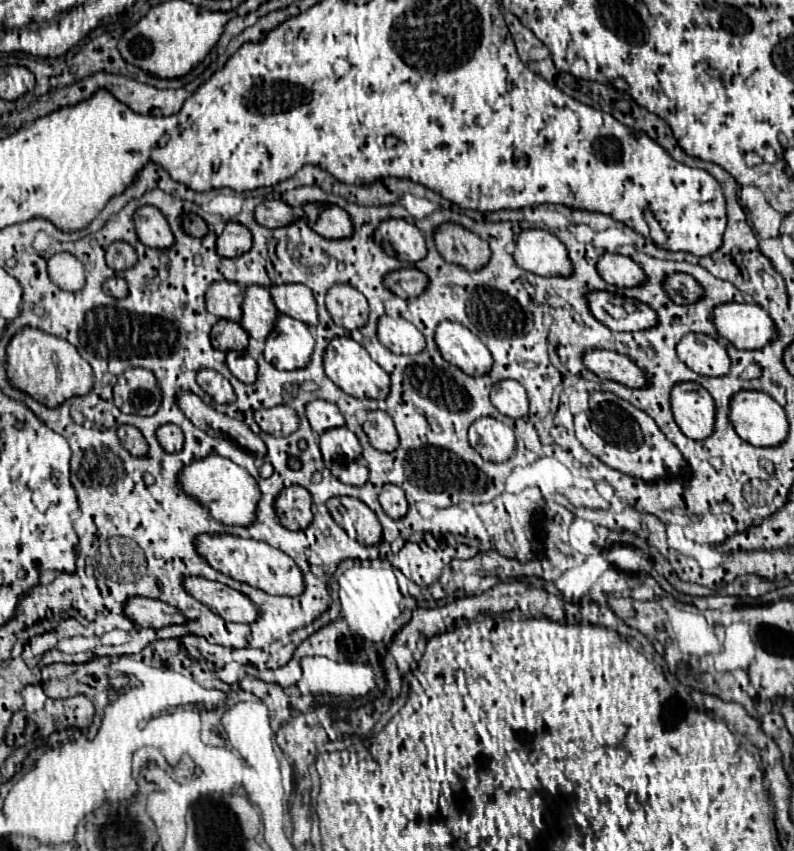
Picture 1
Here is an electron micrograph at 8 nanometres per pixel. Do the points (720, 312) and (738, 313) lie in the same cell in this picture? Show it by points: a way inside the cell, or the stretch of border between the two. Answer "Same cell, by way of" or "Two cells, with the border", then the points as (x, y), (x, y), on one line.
Same cell, by way of (730, 317)

